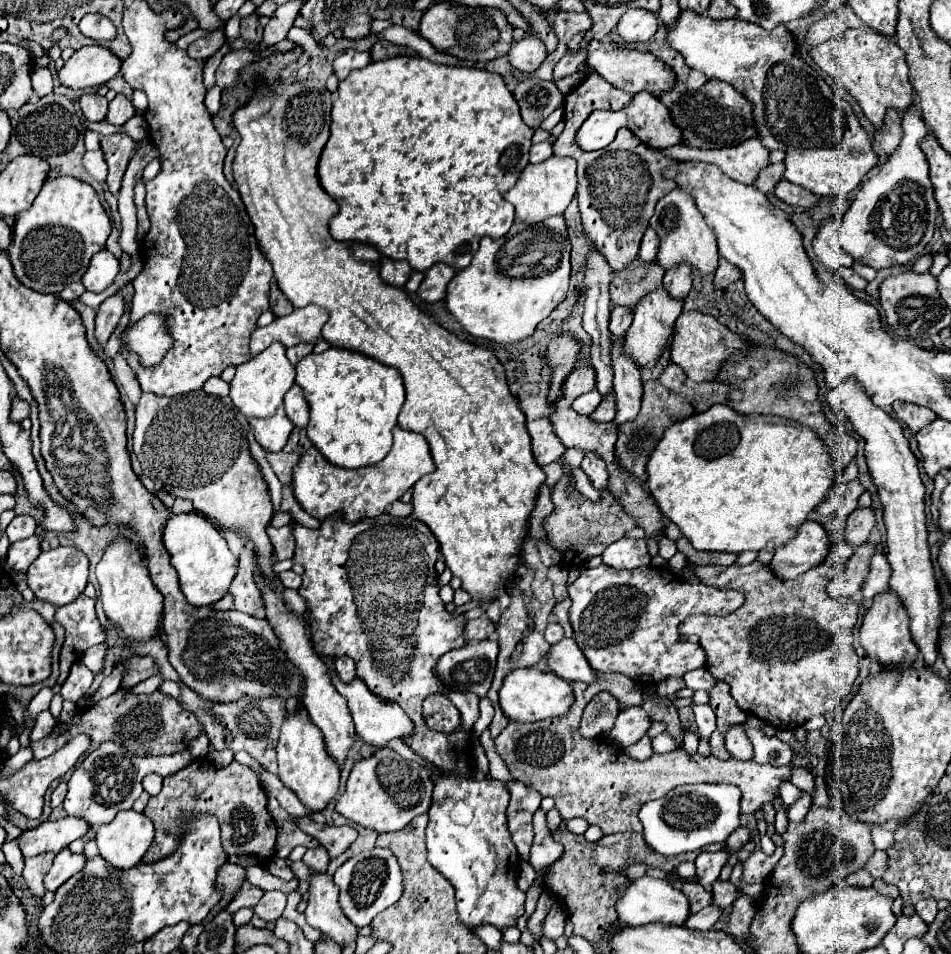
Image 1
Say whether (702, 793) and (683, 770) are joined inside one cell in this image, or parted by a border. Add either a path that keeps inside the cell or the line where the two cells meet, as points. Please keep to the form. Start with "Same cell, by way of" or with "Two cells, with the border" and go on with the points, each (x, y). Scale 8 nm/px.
Two cells, with the border (642, 806), (646, 802), (662, 798), (670, 790), (681, 785), (699, 783), (733, 784), (741, 792), (739, 803), (741, 814)

